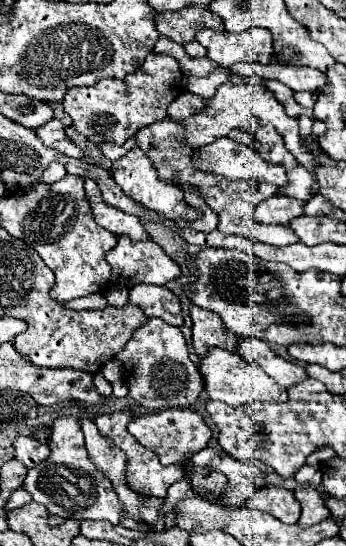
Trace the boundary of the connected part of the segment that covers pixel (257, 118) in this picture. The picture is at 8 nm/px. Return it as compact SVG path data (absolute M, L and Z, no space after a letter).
M224 83L224 85L218 87L216 95L214 95L210 101L206 101L206 105L208 105L208 109L204 109L204 111L198 113L198 115L188 117L188 119L182 123L182 127L186 129L186 141L188 141L190 147L196 147L196 149L198 149L198 147L204 147L204 145L212 143L212 141L216 141L216 139L220 139L220 137L226 137L232 129L244 129L244 131L252 133L252 131L256 131L256 127L274 125L276 131L284 137L288 151L290 151L290 153L296 157L296 161L298 161L302 167L306 167L308 173L312 175L314 185L312 185L310 197L314 197L314 195L320 193L320 183L316 183L316 173L314 173L314 169L316 169L316 159L314 159L314 155L310 155L310 151L304 147L304 141L302 141L302 137L300 137L300 133L298 133L298 121L286 115L284 107L276 101L276 97L274 97L272 91L268 91L266 87L258 87L258 85Z

